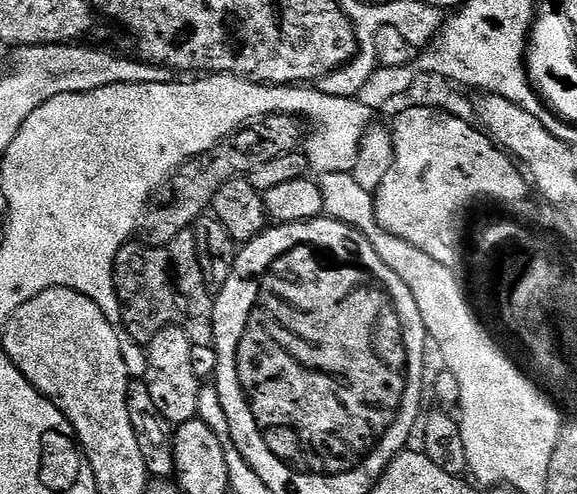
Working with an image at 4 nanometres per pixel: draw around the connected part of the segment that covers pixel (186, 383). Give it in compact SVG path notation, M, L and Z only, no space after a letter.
M165 327L157 331L157 335L146 346L147 349L147 374L145 380L153 403L164 419L172 426L179 426L186 421L192 421L199 416L199 394L201 384L195 374L196 346L191 337L181 327Z

